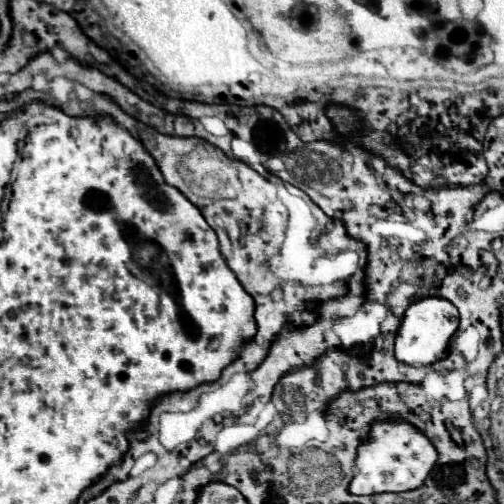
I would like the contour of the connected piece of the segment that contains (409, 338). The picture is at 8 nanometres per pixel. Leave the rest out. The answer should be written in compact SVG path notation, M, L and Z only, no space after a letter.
M435 295L417 299L405 309L401 325L397 329L397 339L395 339L397 361L407 365L431 365L433 361L445 357L449 339L457 331L457 325L459 325L459 313L455 305L449 303L447 299Z

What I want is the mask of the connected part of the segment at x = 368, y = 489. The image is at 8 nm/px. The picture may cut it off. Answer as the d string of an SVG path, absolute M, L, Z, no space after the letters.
M375 419L369 429L369 437L361 441L355 459L355 475L351 481L351 493L373 495L385 491L411 491L423 485L427 473L437 461L437 449L433 443L409 421L403 419Z

